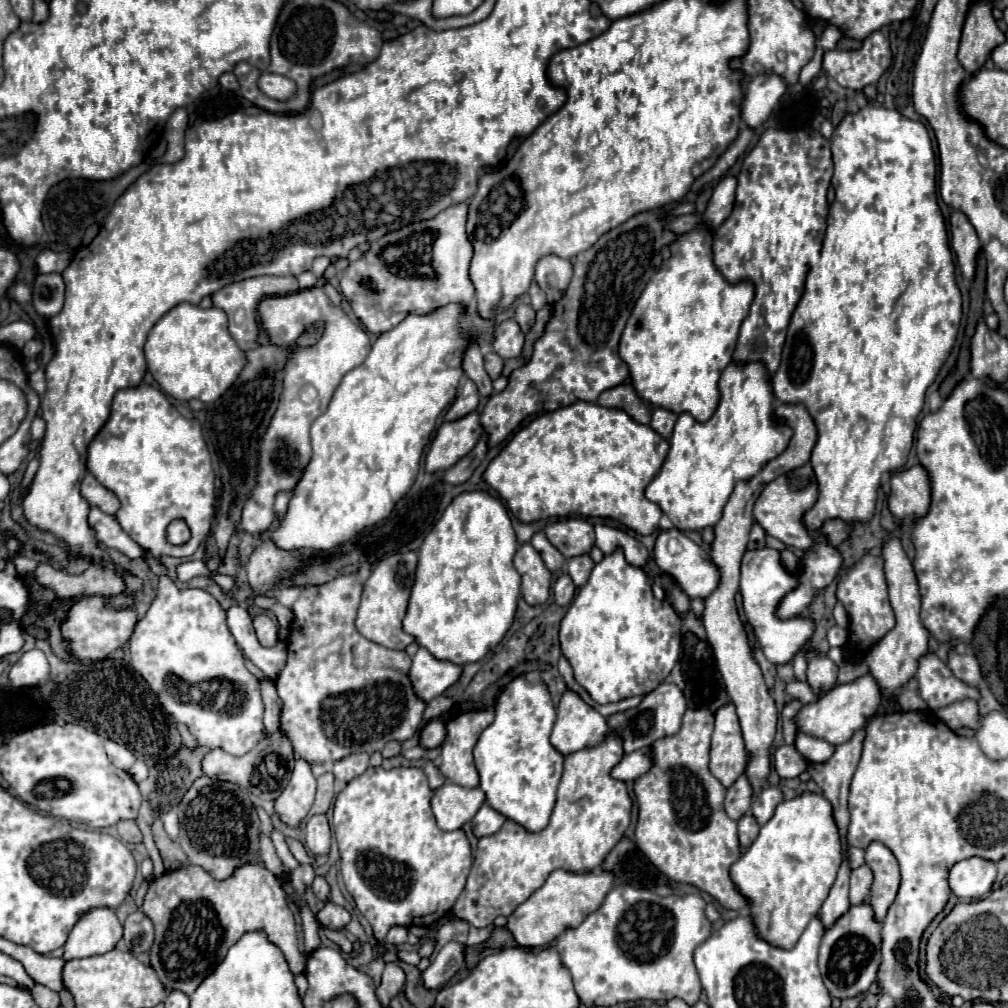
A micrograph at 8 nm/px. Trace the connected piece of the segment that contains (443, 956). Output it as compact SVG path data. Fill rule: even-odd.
M450 942L446 944L438 956L434 958L434 962L422 972L422 984L428 990L438 990L442 988L464 964L464 946L458 942Z

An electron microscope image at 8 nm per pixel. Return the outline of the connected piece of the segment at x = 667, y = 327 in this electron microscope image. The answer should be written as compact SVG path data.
M692 230L682 234L670 244L672 256L646 284L640 300L636 302L632 316L622 332L620 358L626 362L636 394L654 408L664 408L674 414L688 412L698 422L706 422L720 400L718 378L732 360L732 348L736 344L738 328L748 314L754 288L752 282L728 284L716 266L712 264L712 236L706 230Z

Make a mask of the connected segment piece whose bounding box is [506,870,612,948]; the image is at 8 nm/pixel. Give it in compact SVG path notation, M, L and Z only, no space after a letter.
M554 870L542 888L538 888L526 902L522 902L510 916L506 930L514 936L516 944L522 948L538 948L550 944L554 938L564 934L570 928L576 928L588 912L594 912L604 900L606 892L612 888L610 872L588 872L572 874L564 870Z

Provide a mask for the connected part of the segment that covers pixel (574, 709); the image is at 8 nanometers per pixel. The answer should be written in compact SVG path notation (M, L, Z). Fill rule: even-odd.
M566 690L558 704L558 720L550 736L552 746L562 756L570 756L578 750L588 750L602 744L606 734L606 718L590 708L574 692Z

